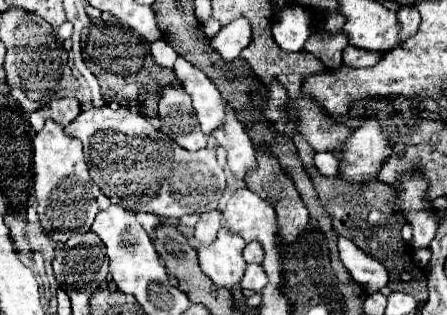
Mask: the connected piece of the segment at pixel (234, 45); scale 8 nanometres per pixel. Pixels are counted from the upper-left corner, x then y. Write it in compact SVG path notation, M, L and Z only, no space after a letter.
M245 16L235 18L227 26L223 26L217 36L211 38L211 46L221 54L223 60L235 60L241 50L251 44L251 24Z

